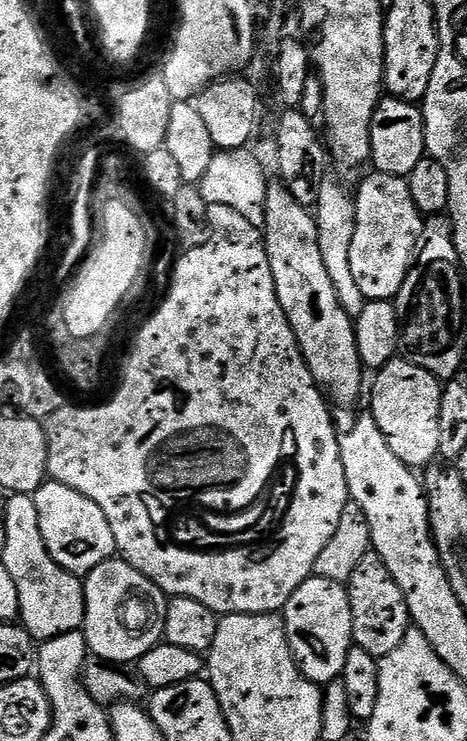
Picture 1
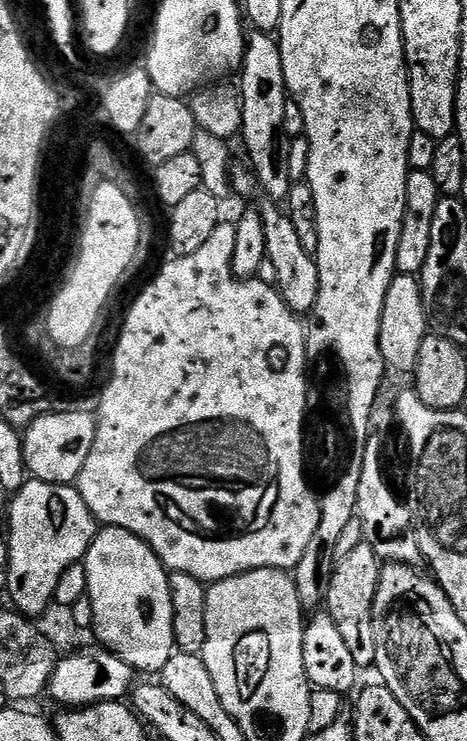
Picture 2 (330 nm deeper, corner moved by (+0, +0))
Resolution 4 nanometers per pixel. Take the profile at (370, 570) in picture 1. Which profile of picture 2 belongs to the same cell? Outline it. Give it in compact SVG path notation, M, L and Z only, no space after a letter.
M366 542L358 545L351 554L339 557L336 569L330 578L330 586L326 593L326 611L334 618L334 626L338 626L346 647L354 657L357 669L371 669L376 663L376 643L374 642L374 598L378 594L380 555Z

